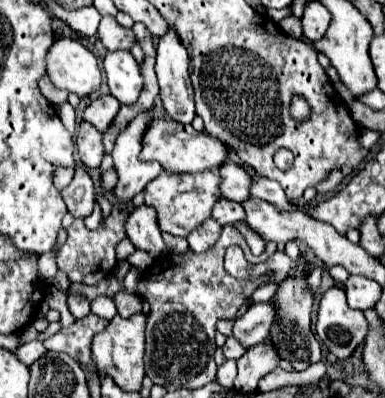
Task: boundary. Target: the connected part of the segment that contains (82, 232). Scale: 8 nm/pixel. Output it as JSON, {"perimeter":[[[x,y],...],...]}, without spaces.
{"perimeter":[[[113,204],[111,214],[107,218],[103,218],[103,222],[99,224],[97,230],[89,230],[85,226],[83,218],[77,218],[69,226],[67,242],[55,252],[57,270],[65,272],[69,276],[69,280],[73,280],[73,282],[99,284],[99,280],[103,280],[117,266],[115,248],[125,238],[125,220],[127,220],[127,216],[129,216],[129,208],[125,204]]]}

